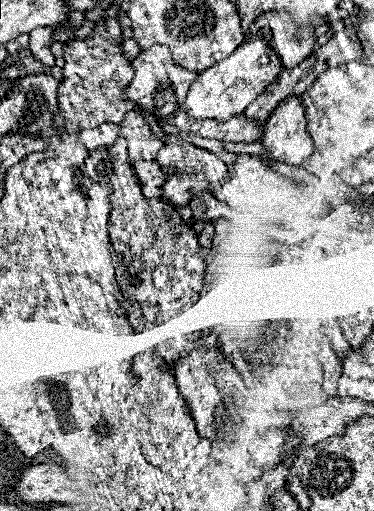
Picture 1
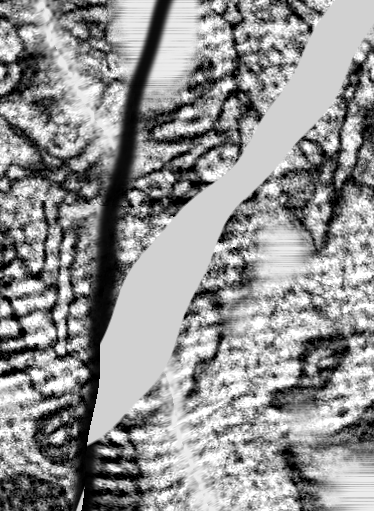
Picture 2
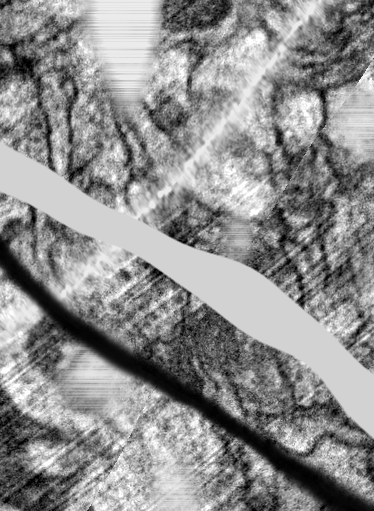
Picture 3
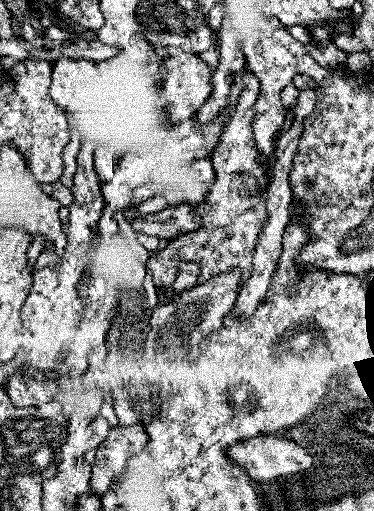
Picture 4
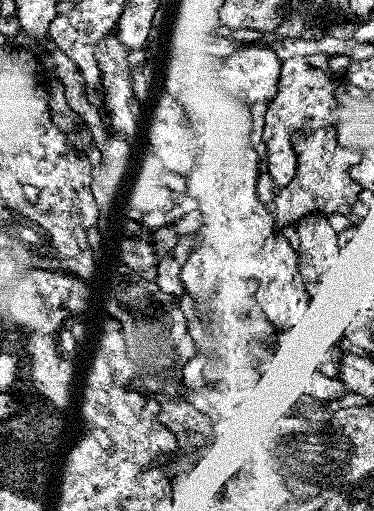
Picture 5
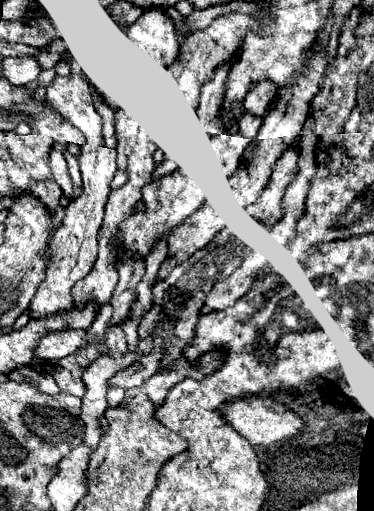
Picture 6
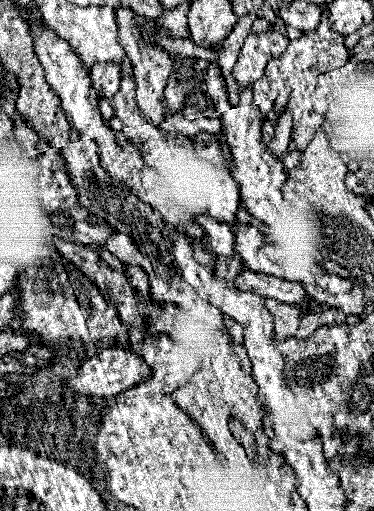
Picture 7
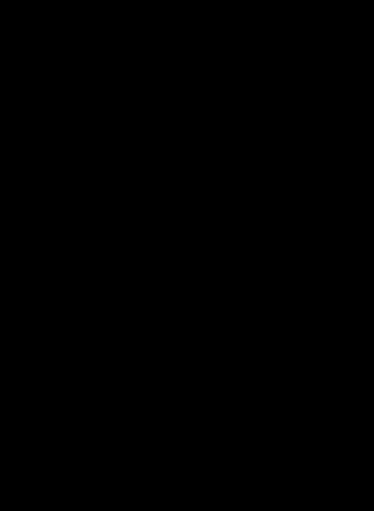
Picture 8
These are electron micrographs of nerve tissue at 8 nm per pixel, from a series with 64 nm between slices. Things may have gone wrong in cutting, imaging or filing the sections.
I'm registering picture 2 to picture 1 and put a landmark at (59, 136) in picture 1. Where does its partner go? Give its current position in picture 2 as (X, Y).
(346, 159)

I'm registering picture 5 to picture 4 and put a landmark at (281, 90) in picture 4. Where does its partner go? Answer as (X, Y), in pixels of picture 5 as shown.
(82, 71)

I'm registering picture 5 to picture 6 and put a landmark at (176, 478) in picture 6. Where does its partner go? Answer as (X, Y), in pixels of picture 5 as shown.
(152, 498)

